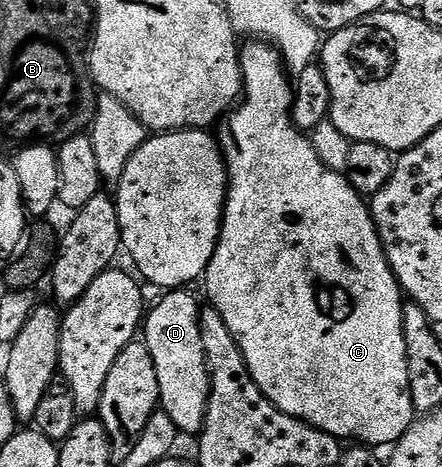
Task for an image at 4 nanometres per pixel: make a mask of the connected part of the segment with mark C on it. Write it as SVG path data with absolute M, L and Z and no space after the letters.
M252 39L247 44L248 46L240 49L242 96L235 108L227 114L223 122L224 130L218 133L224 164L228 166L228 195L224 198L224 222L220 225L220 242L216 245L207 271L204 272L202 286L204 285L209 299L212 300L209 301L211 308L216 309L218 315L222 315L222 323L226 323L230 335L238 343L254 383L258 383L261 391L283 413L296 417L307 425L313 425L315 429L326 431L337 439L353 437L356 440L353 442L364 447L391 447L402 439L402 435L406 435L406 431L418 417L410 391L406 339L402 335L405 298L384 254L369 202L352 186L343 172L331 170L322 163L312 145L311 136L292 121L294 85L286 72L283 57L275 46L262 39Z

